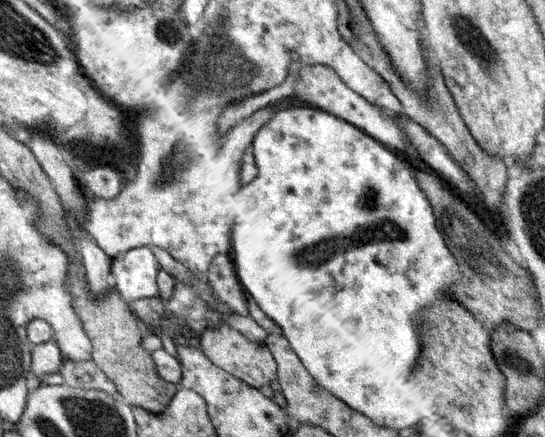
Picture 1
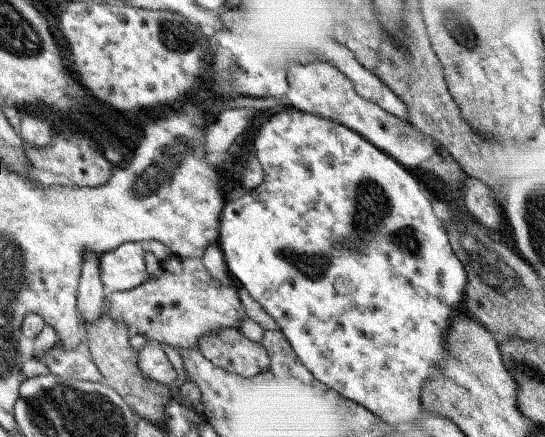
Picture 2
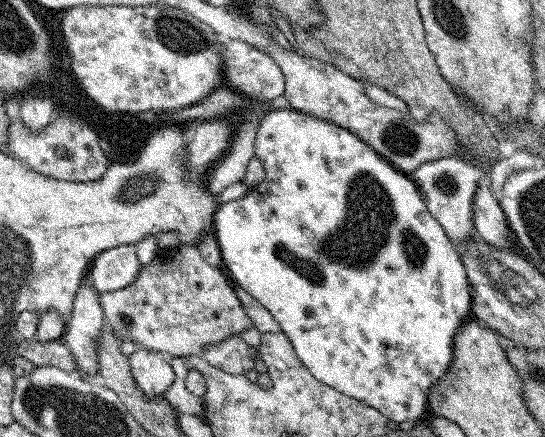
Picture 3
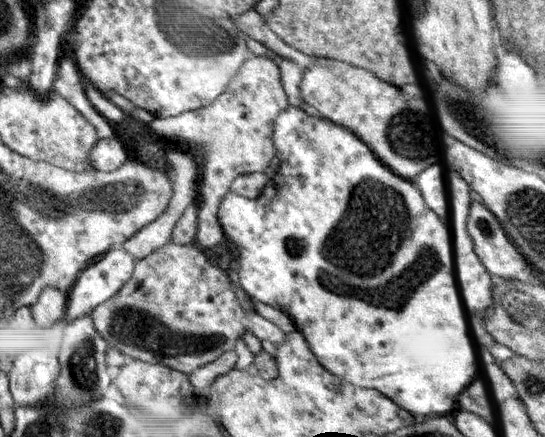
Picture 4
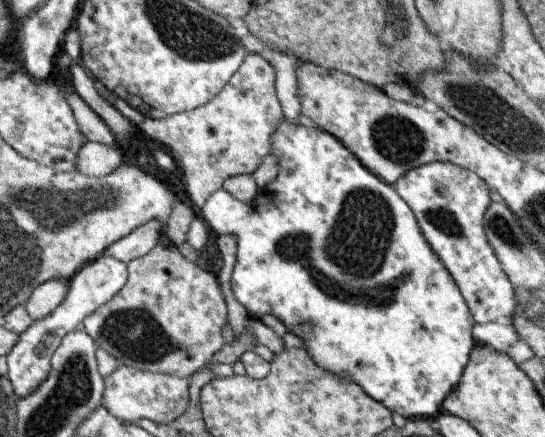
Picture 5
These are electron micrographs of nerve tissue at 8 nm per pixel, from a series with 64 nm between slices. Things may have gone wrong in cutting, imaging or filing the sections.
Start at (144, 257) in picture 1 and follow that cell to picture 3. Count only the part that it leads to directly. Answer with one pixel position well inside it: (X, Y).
(112, 270)

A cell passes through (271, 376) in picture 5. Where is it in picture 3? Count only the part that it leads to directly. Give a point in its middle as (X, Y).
(250, 423)

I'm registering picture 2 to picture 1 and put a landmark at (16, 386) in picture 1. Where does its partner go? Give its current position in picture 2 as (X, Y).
(11, 380)

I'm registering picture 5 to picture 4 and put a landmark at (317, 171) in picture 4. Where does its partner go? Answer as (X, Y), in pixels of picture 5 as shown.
(308, 173)

